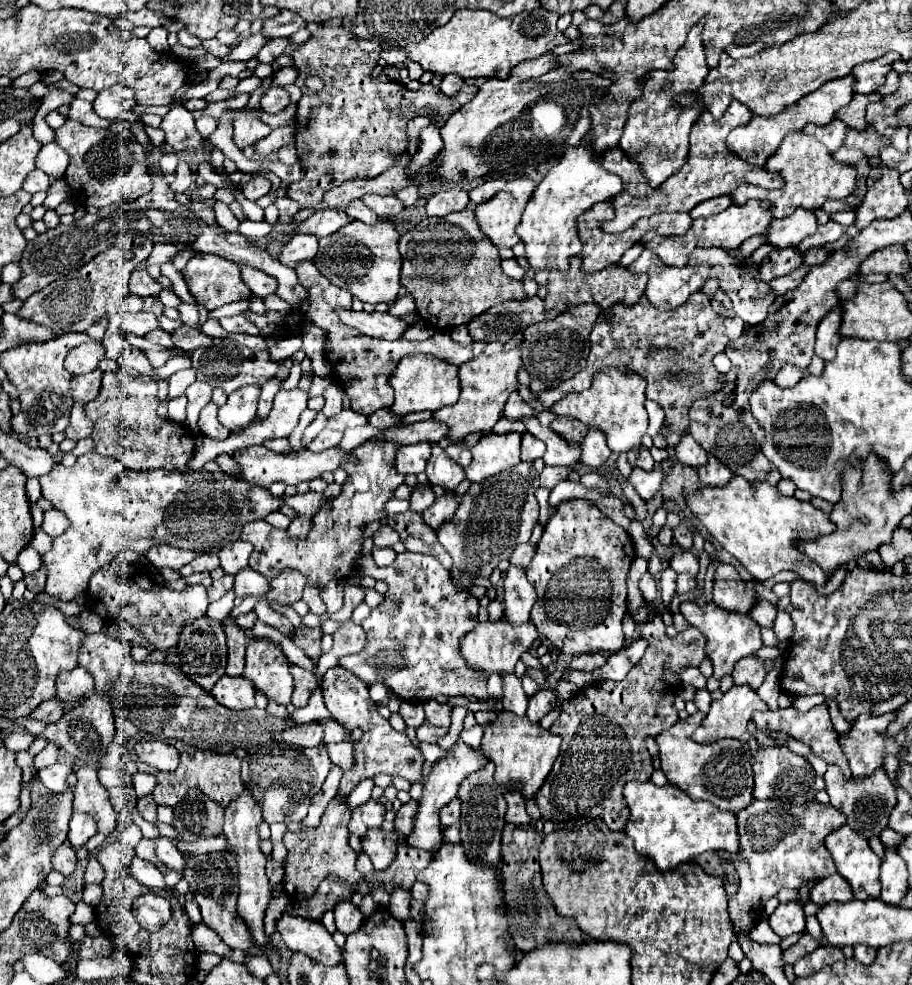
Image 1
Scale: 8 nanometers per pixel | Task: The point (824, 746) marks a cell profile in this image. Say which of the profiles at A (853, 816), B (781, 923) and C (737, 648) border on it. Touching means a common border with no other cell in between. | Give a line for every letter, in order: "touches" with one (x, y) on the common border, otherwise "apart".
A: touches (841, 771)
B: apart
C: apart

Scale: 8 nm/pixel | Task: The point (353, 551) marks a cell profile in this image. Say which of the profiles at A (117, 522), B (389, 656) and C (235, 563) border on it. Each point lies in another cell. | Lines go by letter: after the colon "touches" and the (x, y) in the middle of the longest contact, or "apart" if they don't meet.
A: touches (244, 526)
B: touches (357, 561)
C: touches (252, 550)

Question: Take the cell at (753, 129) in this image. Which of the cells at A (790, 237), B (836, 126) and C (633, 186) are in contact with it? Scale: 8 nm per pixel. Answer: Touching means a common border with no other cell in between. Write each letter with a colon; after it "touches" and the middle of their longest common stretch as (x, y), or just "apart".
A: apart
B: touches (819, 124)
C: touches (734, 152)

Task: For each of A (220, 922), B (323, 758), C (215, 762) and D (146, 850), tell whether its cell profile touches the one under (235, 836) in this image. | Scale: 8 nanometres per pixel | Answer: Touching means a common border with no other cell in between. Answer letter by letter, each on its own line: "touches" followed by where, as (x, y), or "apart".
A: touches (237, 899)
B: touches (256, 801)
C: touches (236, 796)
D: apart

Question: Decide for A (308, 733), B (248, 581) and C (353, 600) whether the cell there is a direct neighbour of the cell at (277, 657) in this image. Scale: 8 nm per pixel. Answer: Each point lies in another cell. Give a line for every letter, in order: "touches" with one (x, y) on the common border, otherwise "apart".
A: apart
B: apart
C: apart

